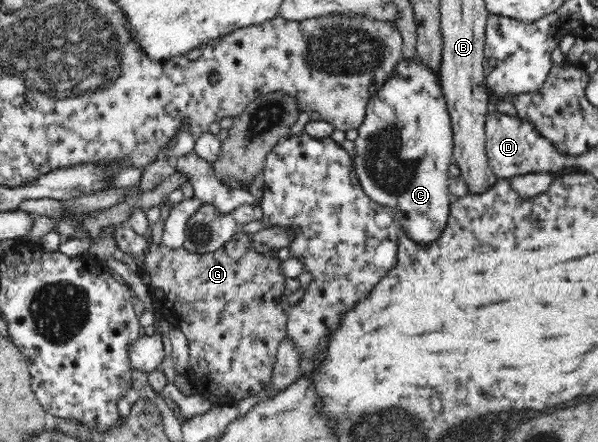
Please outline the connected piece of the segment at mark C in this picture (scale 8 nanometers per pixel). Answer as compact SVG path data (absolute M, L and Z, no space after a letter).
M419 56L404 58L395 64L385 84L368 100L365 118L359 128L351 156L359 185L373 202L392 208L395 218L417 244L435 242L449 216L453 196L449 190L448 170L454 164L453 131L447 101L437 72L433 72Z

